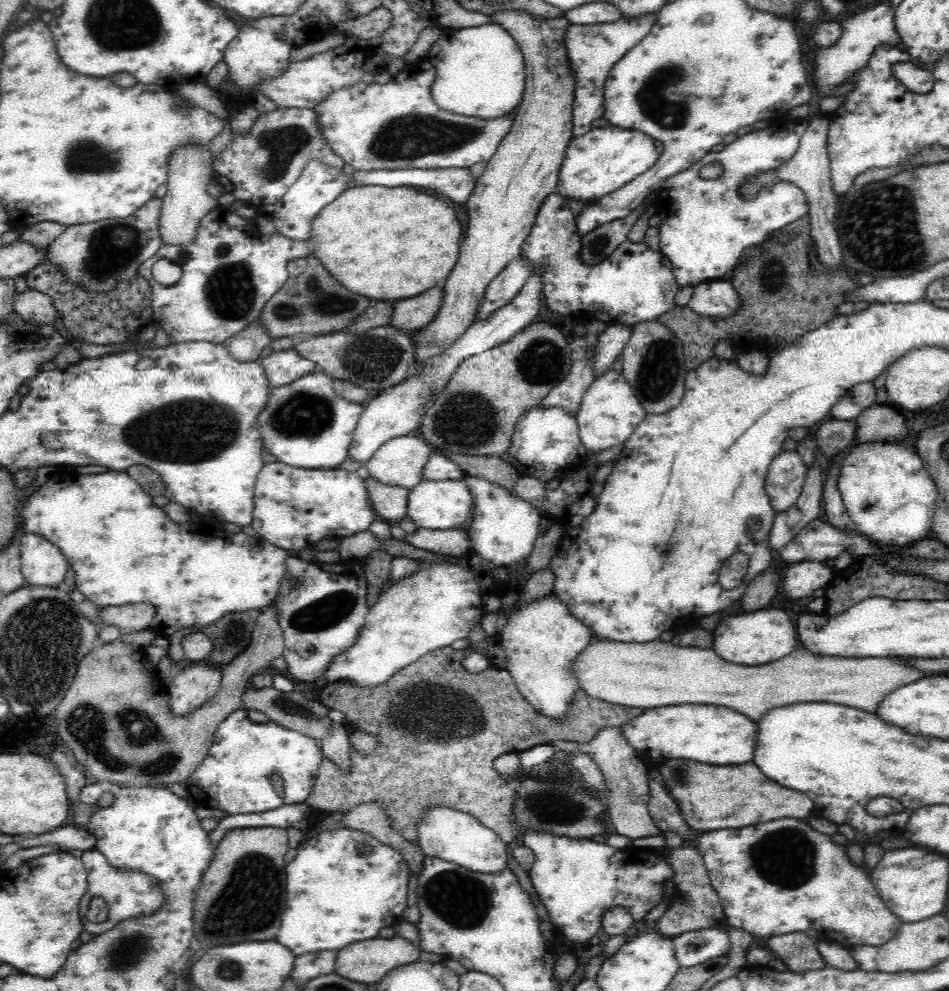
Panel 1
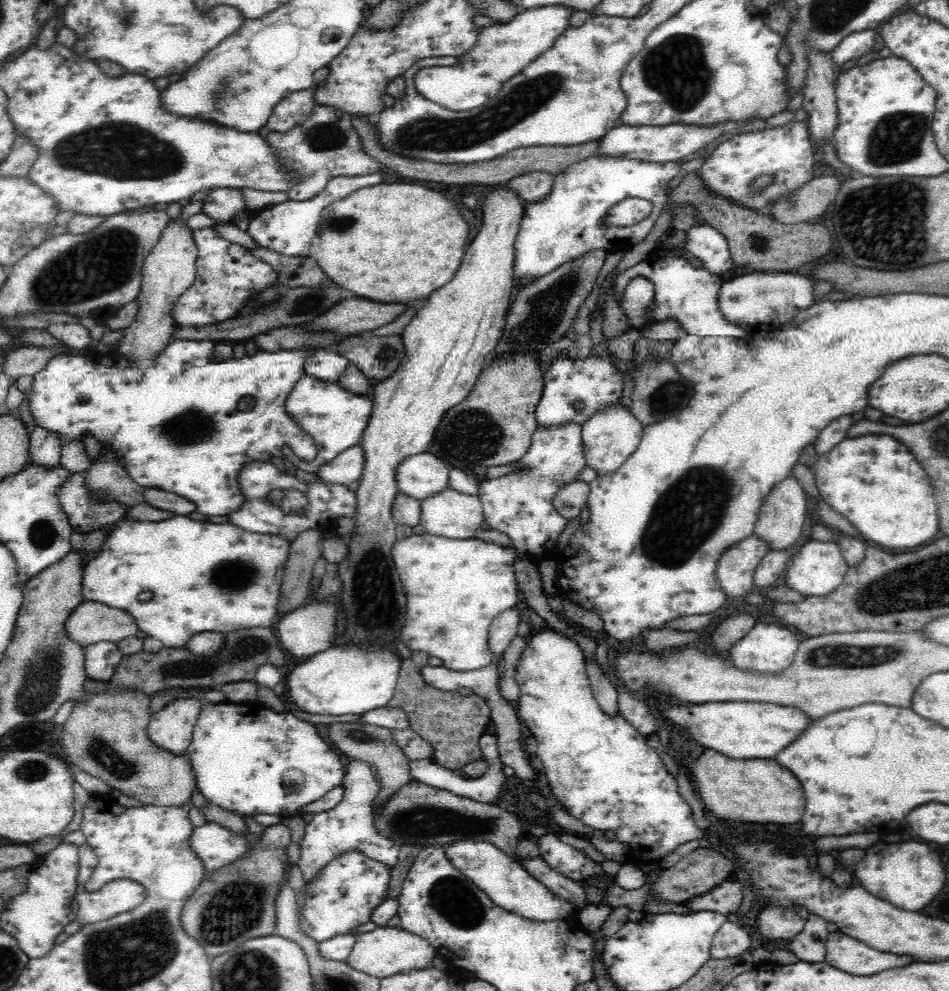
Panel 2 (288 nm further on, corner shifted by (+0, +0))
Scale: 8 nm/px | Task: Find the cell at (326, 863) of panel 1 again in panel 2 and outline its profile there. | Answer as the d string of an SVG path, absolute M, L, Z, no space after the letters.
M350 850L330 860L330 864L324 864L322 874L312 884L306 886L304 910L298 910L298 922L302 934L310 936L318 944L342 934L358 936L354 928L370 922L372 910L380 906L384 900L388 900L386 892L390 876L392 870L388 870L386 864L364 856L360 850Z

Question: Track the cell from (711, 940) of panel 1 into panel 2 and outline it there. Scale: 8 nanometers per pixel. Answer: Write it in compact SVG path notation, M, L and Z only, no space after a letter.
M726 922L718 928L712 946L710 946L710 958L712 960L726 960L734 958L750 948L750 934L744 926Z

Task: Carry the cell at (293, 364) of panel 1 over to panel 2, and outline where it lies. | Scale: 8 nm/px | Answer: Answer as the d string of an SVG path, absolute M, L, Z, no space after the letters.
M318 350L306 360L304 376L312 376L316 380L336 384L348 366L350 362L344 356L336 354L334 350Z

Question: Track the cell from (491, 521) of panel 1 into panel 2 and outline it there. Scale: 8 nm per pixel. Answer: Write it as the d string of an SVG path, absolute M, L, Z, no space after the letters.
M410 536L406 540L396 540L392 548L396 570L402 576L402 584L408 594L406 626L402 628L404 642L414 652L426 652L444 662L444 668L454 672L478 670L488 664L498 662L488 650L488 630L492 622L508 608L522 602L522 594L514 574L514 562L518 552L514 546L504 546L490 536L480 536L474 540L448 540L440 536Z

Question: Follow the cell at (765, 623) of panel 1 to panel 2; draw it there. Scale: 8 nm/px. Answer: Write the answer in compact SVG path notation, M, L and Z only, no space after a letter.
M756 624L750 634L732 646L730 658L740 670L778 674L794 662L798 644L798 638L786 626Z

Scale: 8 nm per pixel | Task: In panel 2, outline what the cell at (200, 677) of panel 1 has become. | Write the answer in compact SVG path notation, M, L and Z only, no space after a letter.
M198 698L172 700L166 708L152 714L148 724L148 740L172 756L186 756L194 740L194 726L200 712L202 702Z

